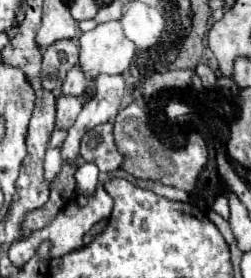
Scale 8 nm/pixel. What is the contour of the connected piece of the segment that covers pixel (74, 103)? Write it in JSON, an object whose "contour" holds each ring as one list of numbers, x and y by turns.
{"contour":[[59,97,57,99,57,125,69,129,83,107,83,97]]}

